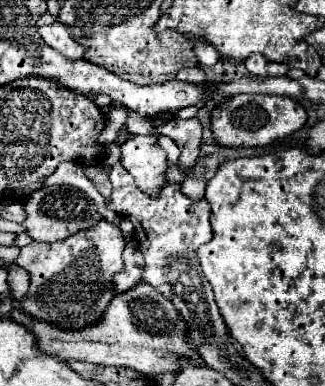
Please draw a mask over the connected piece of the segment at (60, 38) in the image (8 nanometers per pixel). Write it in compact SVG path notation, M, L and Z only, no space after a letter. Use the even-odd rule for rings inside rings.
M55 21L53 25L41 27L39 35L45 39L45 43L49 47L53 47L55 51L59 51L63 57L75 61L75 59L83 59L87 47L79 45L67 31L67 25L63 25L61 21Z

